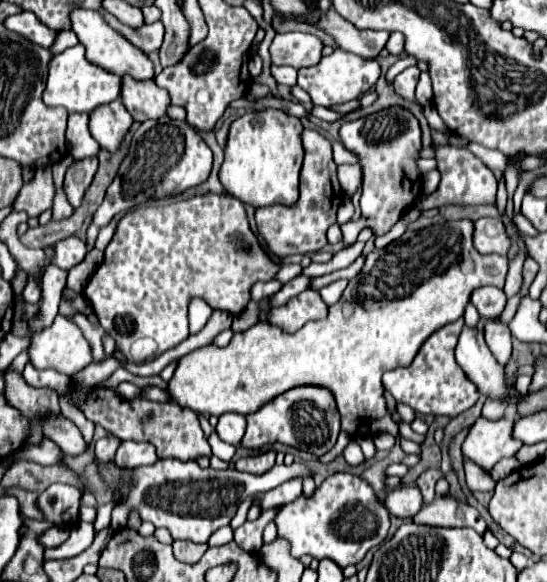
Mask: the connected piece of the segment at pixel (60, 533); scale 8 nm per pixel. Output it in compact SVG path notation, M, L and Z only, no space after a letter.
M51 528L51 530L45 530L45 534L39 536L39 544L43 544L45 548L55 548L59 546L61 542L65 542L69 536L69 530L61 530L61 528Z

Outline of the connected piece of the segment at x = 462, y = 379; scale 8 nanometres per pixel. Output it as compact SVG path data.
M459 318L457 322L451 322L443 328L439 328L439 332L433 332L425 340L425 344L419 348L415 360L407 368L395 368L391 372L385 372L383 384L397 402L407 404L415 412L421 412L421 414L451 416L451 418L465 412L467 408L471 408L477 402L479 392L477 392L475 384L471 380L467 380L465 372L459 368L459 364L455 362L455 354L453 354L455 346L457 346L457 338L461 334L461 326L463 326L463 320Z

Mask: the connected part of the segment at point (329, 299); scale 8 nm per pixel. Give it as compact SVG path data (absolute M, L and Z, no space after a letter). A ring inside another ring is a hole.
M337 280L337 282L331 282L325 288L321 288L319 294L321 294L323 302L331 306L331 304L335 304L343 296L343 290L345 288L347 288L347 280Z

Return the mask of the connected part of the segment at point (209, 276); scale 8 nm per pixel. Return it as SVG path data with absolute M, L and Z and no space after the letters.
M203 194L189 200L165 204L165 206L141 206L127 212L117 226L117 232L105 248L105 260L97 272L89 278L85 290L89 290L89 302L111 338L115 338L117 350L129 358L129 348L139 338L153 338L157 342L157 356L169 348L175 348L189 336L187 302L193 296L207 300L211 308L221 308L231 314L239 314L249 302L249 290L257 280L271 280L277 272L277 264L271 262L267 252L259 246L255 234L249 228L243 204L229 194Z

